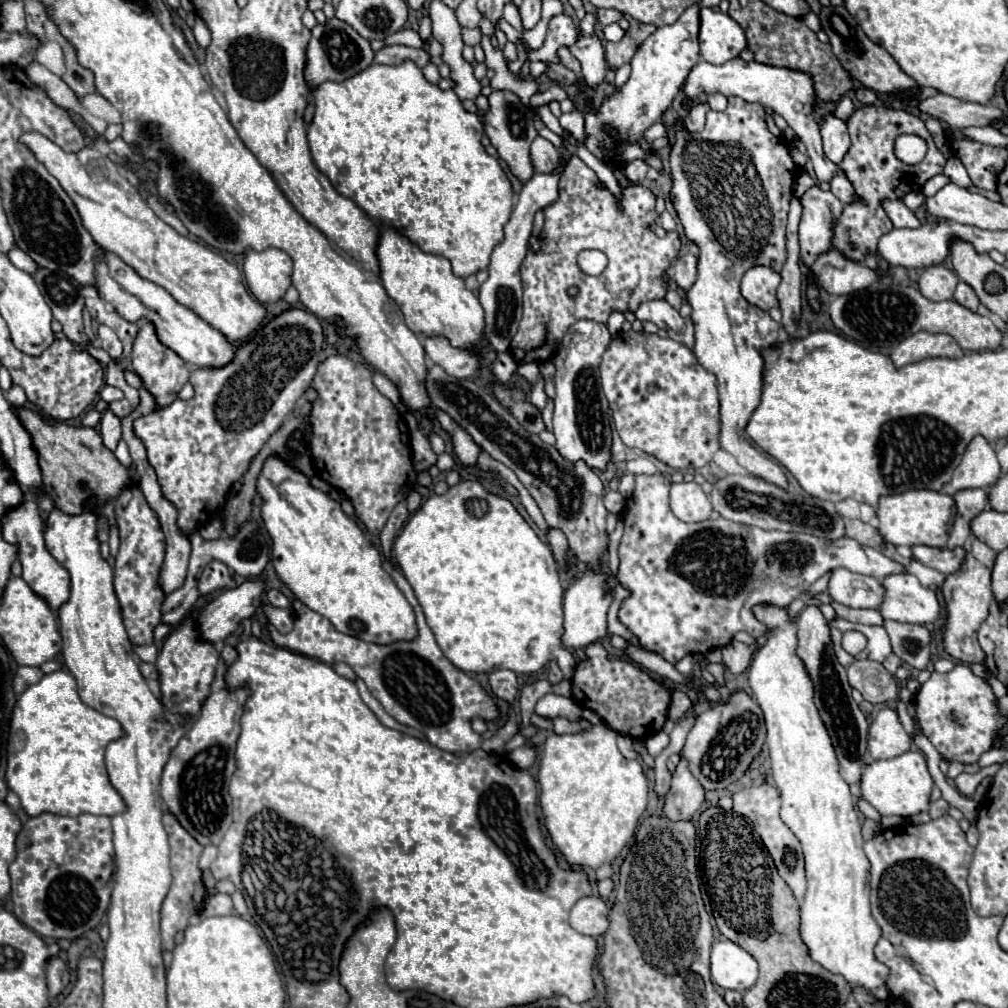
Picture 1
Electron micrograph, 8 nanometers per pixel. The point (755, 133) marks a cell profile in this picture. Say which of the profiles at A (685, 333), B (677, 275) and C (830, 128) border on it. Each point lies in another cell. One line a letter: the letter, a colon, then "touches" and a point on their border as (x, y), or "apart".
A: touches (694, 332)
B: touches (696, 275)
C: apart

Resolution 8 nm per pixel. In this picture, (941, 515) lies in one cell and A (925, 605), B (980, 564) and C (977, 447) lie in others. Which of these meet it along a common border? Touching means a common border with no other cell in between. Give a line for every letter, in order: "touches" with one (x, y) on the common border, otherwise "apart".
A: apart
B: apart
C: touches (947, 494)

